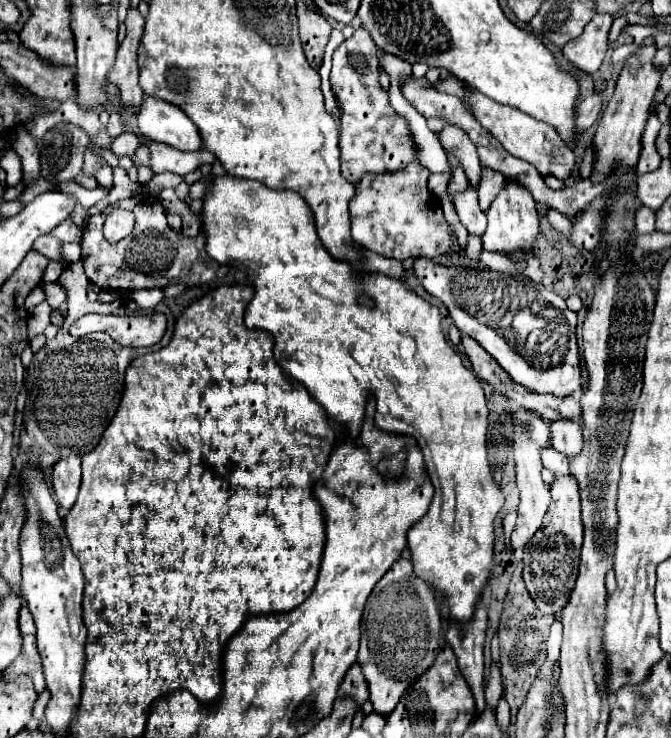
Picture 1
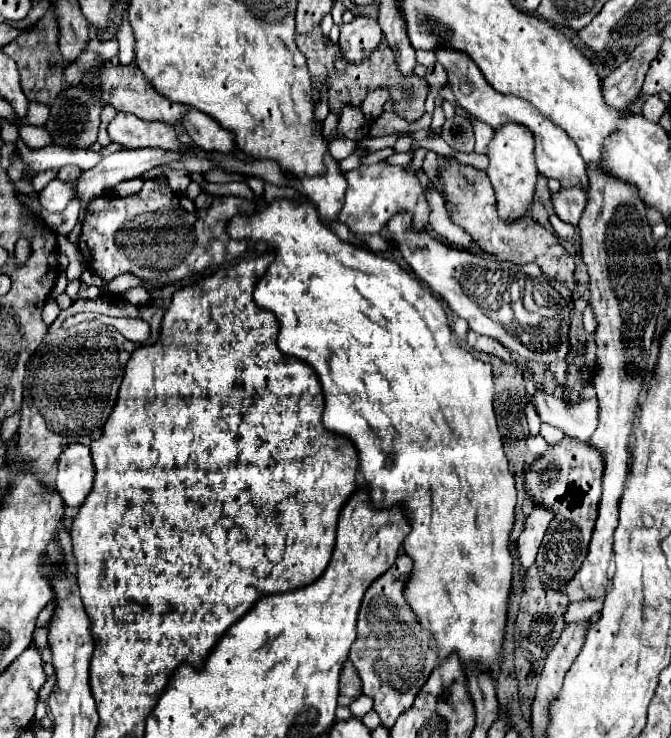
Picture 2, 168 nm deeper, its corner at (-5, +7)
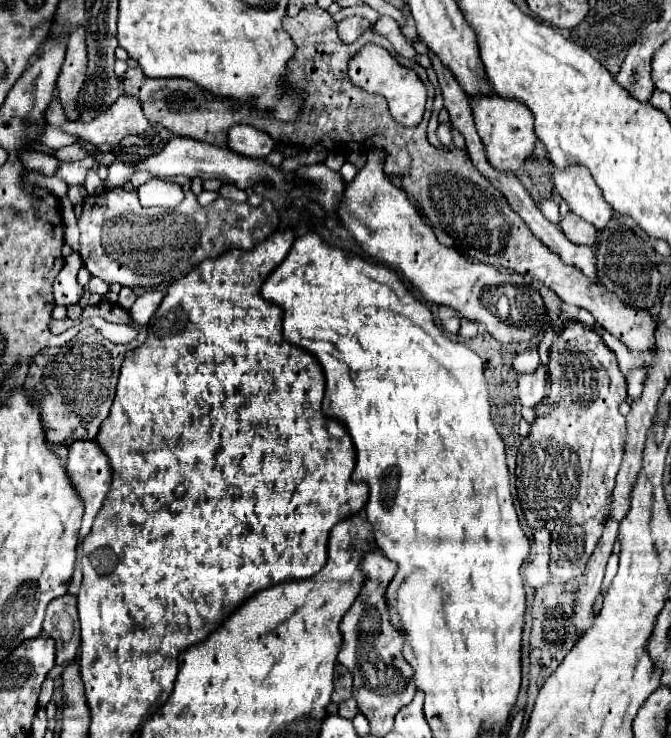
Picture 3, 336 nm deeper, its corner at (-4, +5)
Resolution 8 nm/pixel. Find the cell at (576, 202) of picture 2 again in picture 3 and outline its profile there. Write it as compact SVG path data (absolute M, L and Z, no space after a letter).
M569 211L563 219L561 219L561 229L565 233L565 237L577 245L589 245L589 247L597 247L597 229L593 229L593 225L589 225L587 221L579 219L573 211Z

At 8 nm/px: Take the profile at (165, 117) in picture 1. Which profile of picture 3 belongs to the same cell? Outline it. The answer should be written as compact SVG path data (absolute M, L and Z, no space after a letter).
M233 125L227 137L227 147L235 149L235 153L241 153L243 157L263 159L273 151L275 145L275 141L267 133L255 129L253 125Z

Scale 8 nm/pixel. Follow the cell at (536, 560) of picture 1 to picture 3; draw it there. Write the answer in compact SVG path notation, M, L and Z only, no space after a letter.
M569 323L555 339L549 359L551 395L545 403L535 407L537 421L531 425L527 439L521 439L517 455L517 495L527 523L533 529L551 531L551 561L549 569L559 581L569 581L585 571L585 563L591 557L597 541L601 539L605 521L609 517L611 493L615 487L615 475L621 465L625 447L625 417L617 411L617 405L625 401L627 387L625 377L617 367L615 353L605 347L595 331L581 323Z

